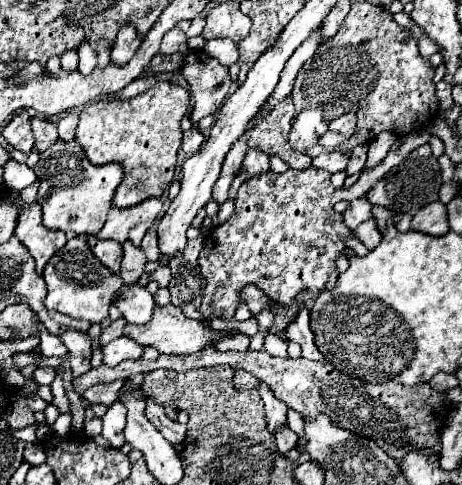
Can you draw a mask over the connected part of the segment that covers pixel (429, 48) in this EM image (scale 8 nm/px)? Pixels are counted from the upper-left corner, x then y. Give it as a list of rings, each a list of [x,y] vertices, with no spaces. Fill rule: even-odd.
[[[422,31],[422,37],[418,41],[418,49],[420,49],[422,57],[432,57],[434,53],[440,51],[440,47],[434,41],[430,41],[430,37],[426,37],[426,31]]]

